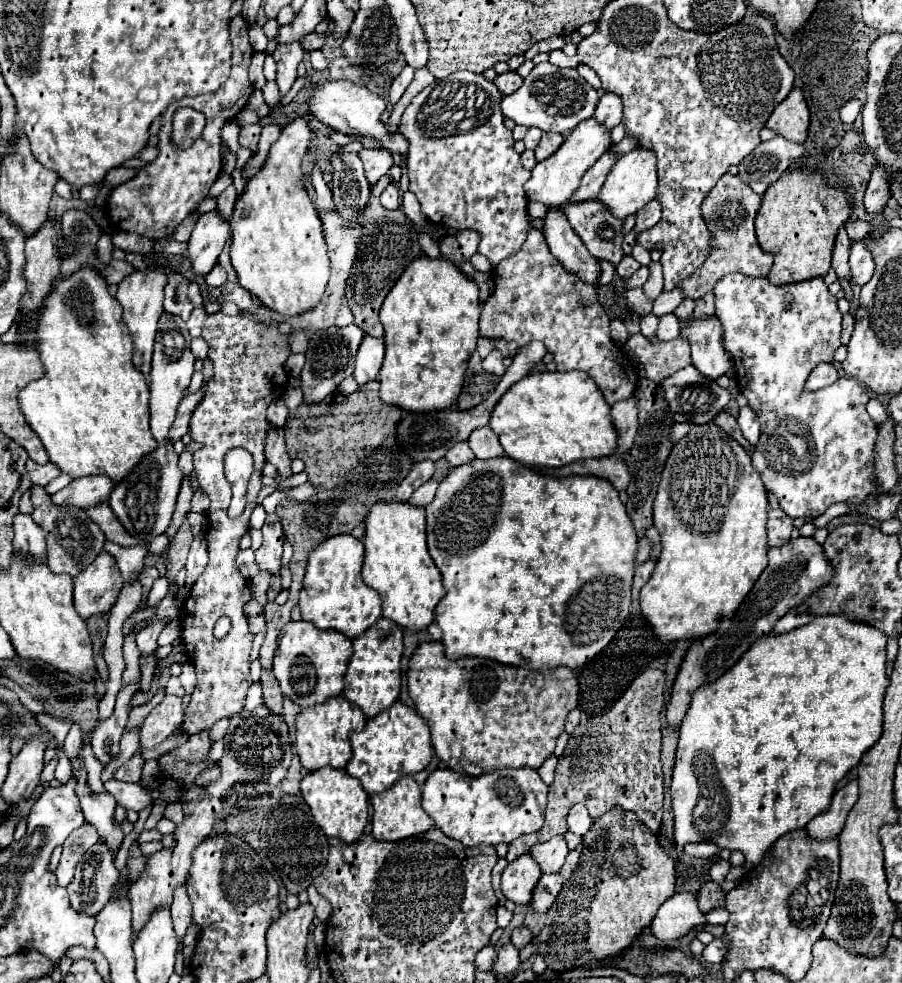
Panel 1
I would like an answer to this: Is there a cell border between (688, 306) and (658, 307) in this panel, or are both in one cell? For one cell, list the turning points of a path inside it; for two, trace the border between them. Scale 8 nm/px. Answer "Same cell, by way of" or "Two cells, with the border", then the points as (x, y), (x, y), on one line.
Two cells, with the border (674, 313), (674, 311), (679, 307), (679, 304), (681, 304), (681, 302), (683, 302), (683, 300), (686, 297)

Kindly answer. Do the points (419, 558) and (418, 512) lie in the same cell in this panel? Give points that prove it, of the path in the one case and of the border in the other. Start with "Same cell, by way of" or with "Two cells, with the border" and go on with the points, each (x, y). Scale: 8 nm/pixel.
Same cell, by way of (419, 550), (405, 522)

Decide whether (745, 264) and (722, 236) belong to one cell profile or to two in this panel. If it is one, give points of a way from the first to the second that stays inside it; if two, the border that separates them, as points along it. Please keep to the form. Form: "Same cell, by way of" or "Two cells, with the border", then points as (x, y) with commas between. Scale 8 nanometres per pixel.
Same cell, by way of (736, 247)

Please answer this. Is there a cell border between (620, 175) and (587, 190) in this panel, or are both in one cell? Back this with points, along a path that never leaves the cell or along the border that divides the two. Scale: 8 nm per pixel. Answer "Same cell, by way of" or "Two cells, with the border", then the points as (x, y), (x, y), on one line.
Two cells, with the border (598, 199), (599, 192), (607, 179), (608, 173), (613, 169), (620, 155)

